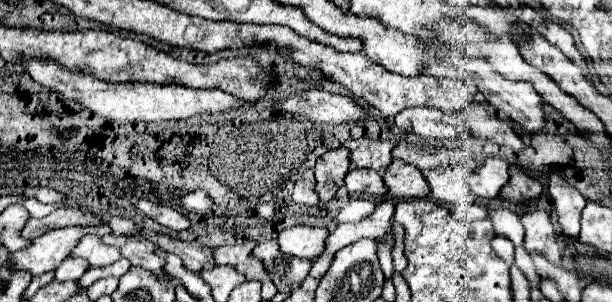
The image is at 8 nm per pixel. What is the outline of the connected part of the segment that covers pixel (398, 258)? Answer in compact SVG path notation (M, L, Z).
M393 222L393 234L395 234L395 248L393 248L393 264L397 272L403 272L403 268L407 266L407 258L403 254L403 246L401 246L401 230L403 226L399 222Z

